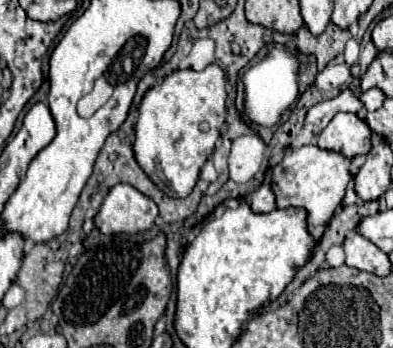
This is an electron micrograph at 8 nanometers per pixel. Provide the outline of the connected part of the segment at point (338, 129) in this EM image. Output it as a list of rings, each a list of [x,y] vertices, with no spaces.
[[[337,114],[319,134],[317,146],[341,152],[349,158],[367,154],[371,150],[371,128],[357,114]]]

